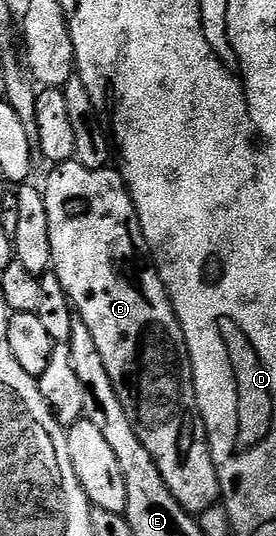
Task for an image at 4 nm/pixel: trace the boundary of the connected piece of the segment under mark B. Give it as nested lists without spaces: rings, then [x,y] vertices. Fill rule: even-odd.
[[[72,160],[60,162],[52,170],[55,171],[48,176],[47,186],[42,187],[49,216],[51,270],[61,280],[74,313],[89,328],[129,424],[133,424],[133,432],[137,432],[141,444],[153,456],[172,496],[188,514],[204,514],[220,501],[219,477],[207,442],[207,425],[195,402],[195,381],[185,336],[148,251],[131,193],[123,183],[122,173],[115,168],[94,170]]]

